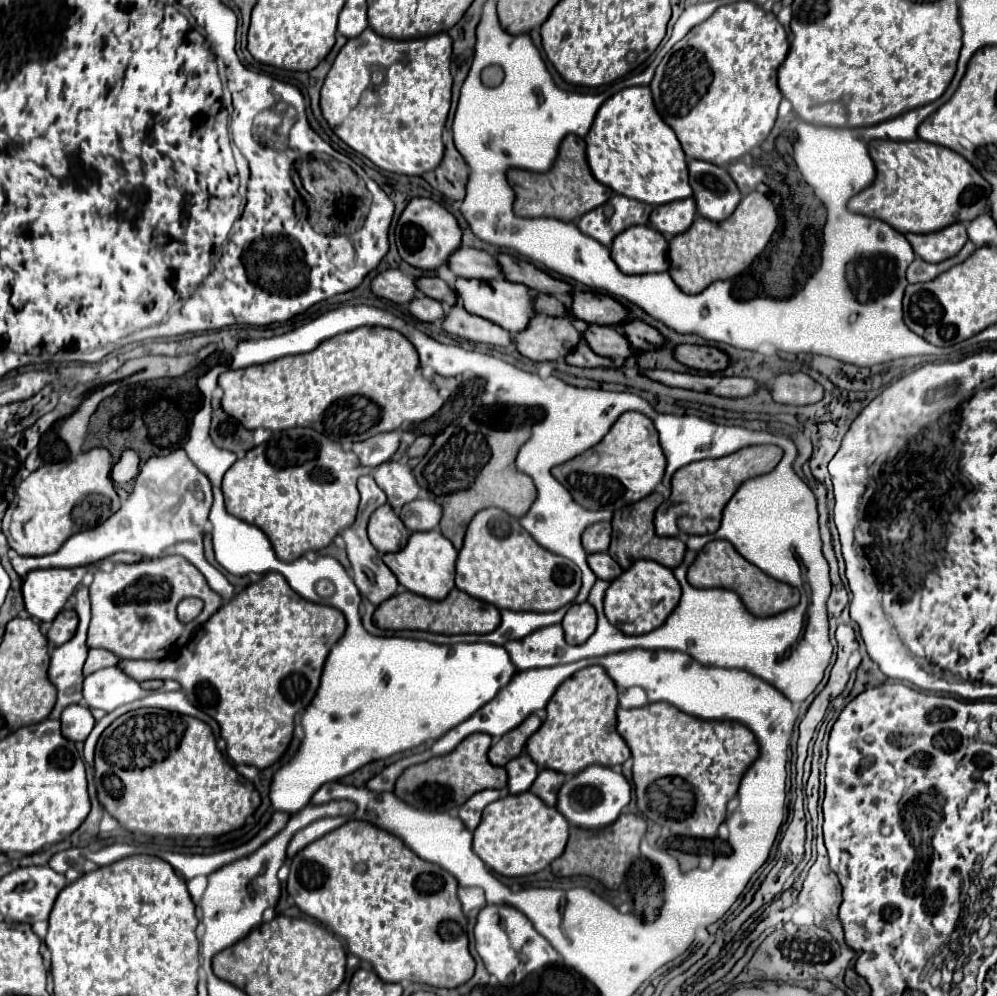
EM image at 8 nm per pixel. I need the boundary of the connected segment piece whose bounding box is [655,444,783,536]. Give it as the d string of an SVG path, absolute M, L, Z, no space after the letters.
M747 446L729 456L717 460L699 460L679 468L673 474L671 496L655 512L655 530L659 536L693 536L693 534L713 534L721 524L721 512L735 490L749 478L771 472L783 450L779 446Z

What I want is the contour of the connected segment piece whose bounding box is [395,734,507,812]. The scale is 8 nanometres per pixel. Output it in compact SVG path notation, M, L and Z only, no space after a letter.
M471 734L451 754L437 756L437 758L427 760L423 764L409 766L399 776L399 780L395 784L395 794L415 808L433 810L433 812L447 812L451 808L459 808L465 800L469 800L473 794L477 794L481 790L505 788L507 786L507 772L505 772L505 768L493 766L489 762L489 758L487 758L489 748L491 748L489 734Z

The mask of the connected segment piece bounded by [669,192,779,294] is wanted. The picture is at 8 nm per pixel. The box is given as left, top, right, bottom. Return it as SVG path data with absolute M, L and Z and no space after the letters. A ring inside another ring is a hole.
M761 192L743 196L737 210L723 222L713 222L697 216L691 228L669 240L669 274L685 294L697 294L711 282L729 280L741 274L765 250L773 232L779 226L775 204Z

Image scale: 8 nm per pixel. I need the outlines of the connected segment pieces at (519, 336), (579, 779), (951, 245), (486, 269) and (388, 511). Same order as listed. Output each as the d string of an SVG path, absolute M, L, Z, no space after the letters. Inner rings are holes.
M533 314L529 326L513 336L513 344L529 360L559 360L565 358L581 342L581 332L575 330L569 318L549 318Z
M589 766L575 776L567 776L565 786L559 790L557 810L571 822L583 828L601 828L617 820L631 800L631 786L623 774L605 766Z
M951 224L939 232L931 234L907 234L913 252L925 262L941 262L955 256L967 242L965 224Z
M459 246L447 262L447 268L461 278L477 278L477 280L493 280L501 276L501 268L495 258L485 250Z
M389 504L379 506L369 520L369 540L377 548L377 552L397 552L405 548L405 542L409 538L407 528L403 526L401 518L393 512Z

